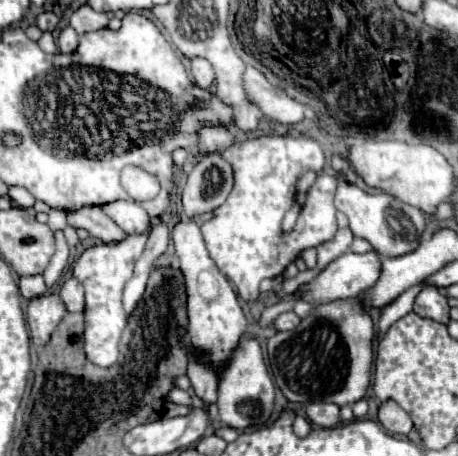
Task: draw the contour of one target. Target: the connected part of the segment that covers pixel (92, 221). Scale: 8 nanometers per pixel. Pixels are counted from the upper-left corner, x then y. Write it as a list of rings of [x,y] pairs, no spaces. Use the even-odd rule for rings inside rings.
[[[96,205],[74,209],[72,213],[66,213],[66,219],[68,225],[76,229],[86,229],[92,237],[98,237],[104,243],[118,243],[126,237],[126,233],[110,217],[106,217]]]

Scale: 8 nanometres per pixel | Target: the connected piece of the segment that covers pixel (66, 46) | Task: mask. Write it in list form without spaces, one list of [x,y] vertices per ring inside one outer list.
[[[72,27],[62,29],[62,33],[58,37],[58,47],[60,47],[60,53],[76,51],[76,47],[78,47],[78,33]]]

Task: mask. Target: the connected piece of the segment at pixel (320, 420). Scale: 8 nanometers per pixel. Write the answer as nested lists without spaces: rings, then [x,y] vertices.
[[[308,403],[308,419],[318,427],[336,427],[340,423],[340,407],[334,403]]]

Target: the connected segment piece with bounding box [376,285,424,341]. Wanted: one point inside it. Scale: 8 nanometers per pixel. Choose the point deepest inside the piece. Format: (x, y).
(399, 308)

